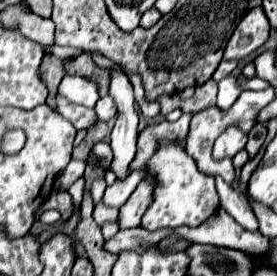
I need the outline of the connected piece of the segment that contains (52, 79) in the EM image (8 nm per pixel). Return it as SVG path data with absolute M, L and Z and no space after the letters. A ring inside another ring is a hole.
M46 53L42 63L40 63L40 79L46 83L48 87L48 105L52 107L52 103L56 101L56 89L64 77L64 67L62 67L62 59L58 59L52 53Z

